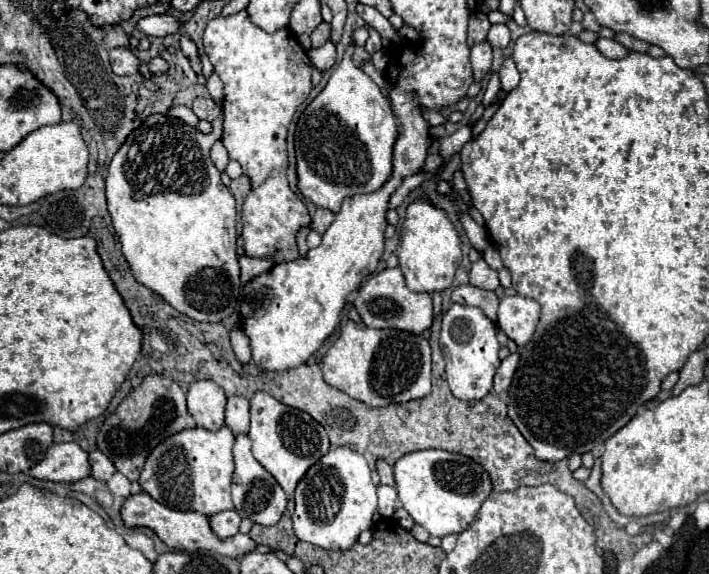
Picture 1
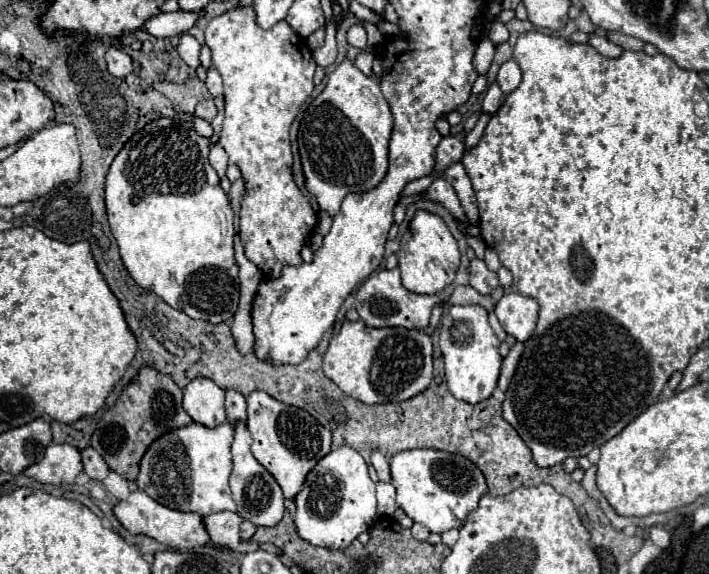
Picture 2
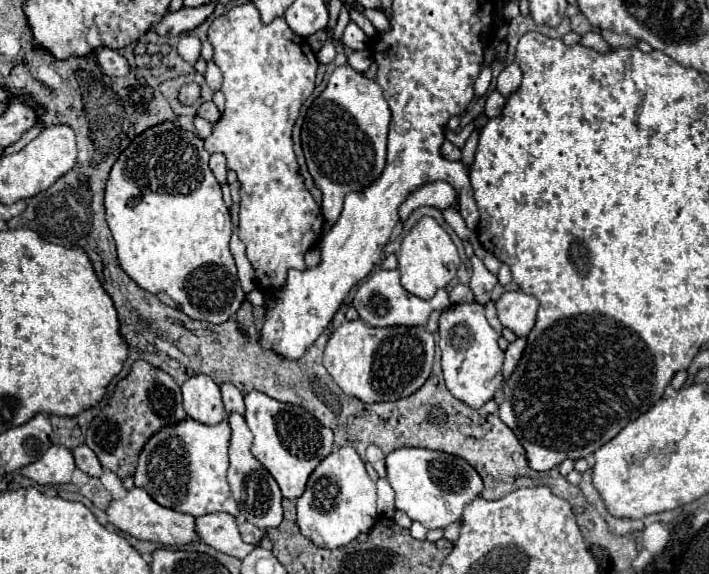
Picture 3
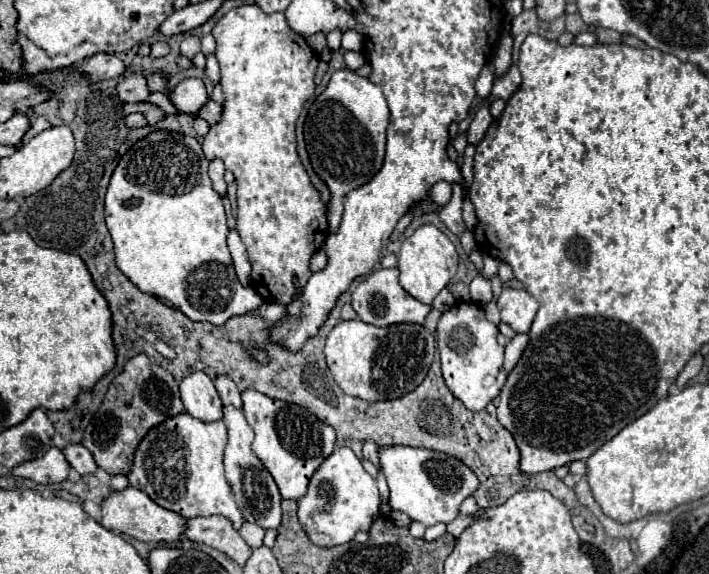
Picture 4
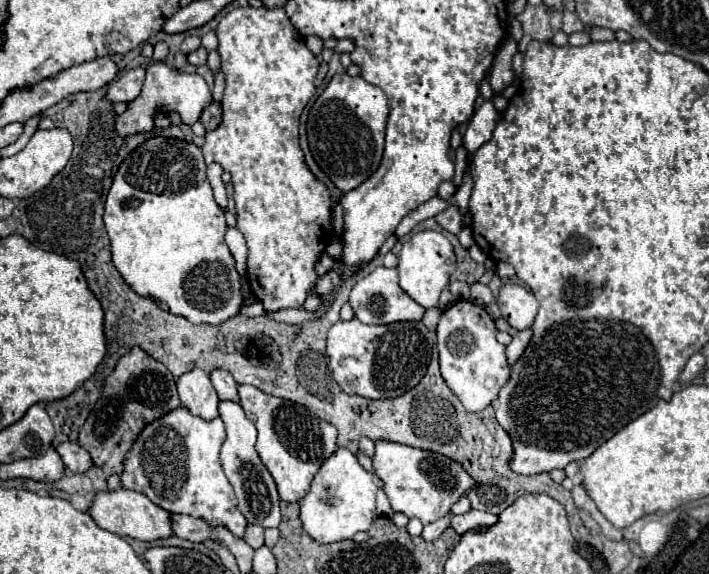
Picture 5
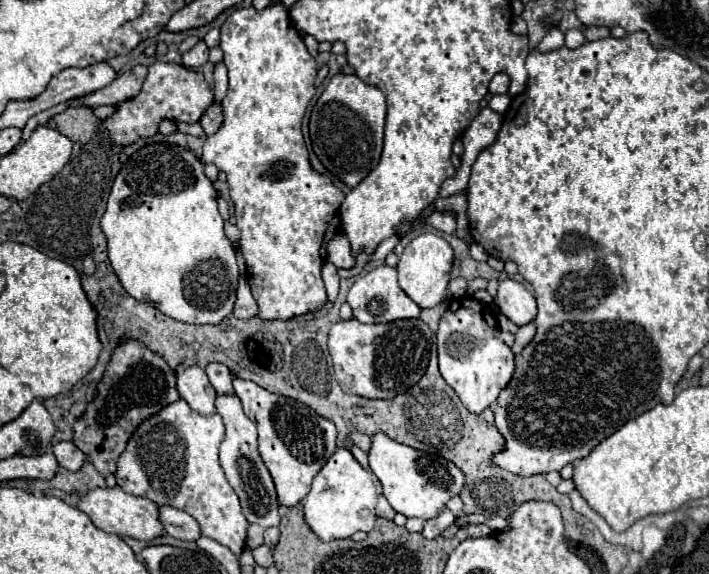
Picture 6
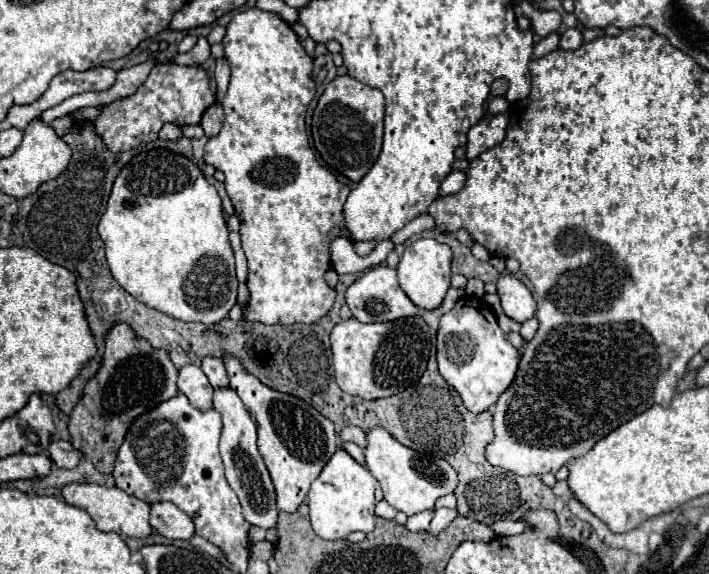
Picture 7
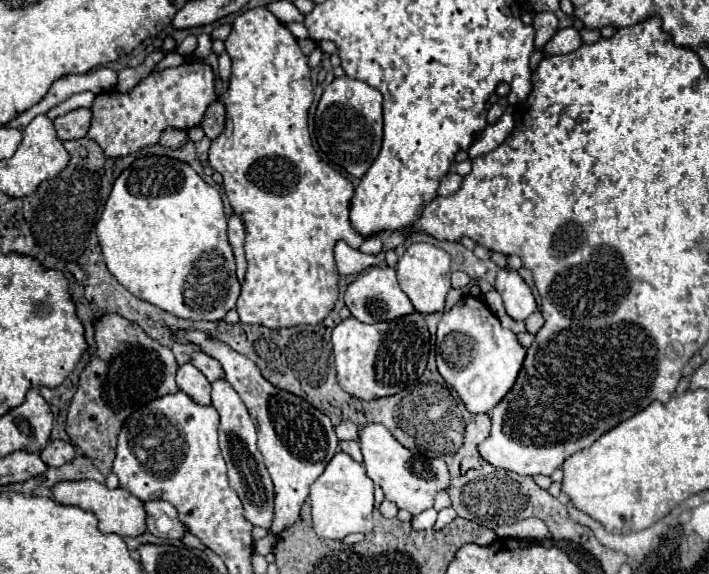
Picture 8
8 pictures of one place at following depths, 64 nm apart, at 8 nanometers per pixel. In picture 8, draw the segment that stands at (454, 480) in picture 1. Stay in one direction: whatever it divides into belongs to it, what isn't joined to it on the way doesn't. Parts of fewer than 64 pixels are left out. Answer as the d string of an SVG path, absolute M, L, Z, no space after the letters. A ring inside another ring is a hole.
M368 424L360 430L360 438L358 438L360 450L364 454L364 468L368 472L368 476L372 478L374 484L378 484L386 498L392 500L394 504L398 504L398 508L406 508L412 514L418 514L428 508L432 508L434 502L434 494L438 490L446 490L448 488L448 468L442 460L434 458L424 458L422 454L416 454L416 464L414 462L414 454L410 450L406 450L392 434L386 426L382 424Z

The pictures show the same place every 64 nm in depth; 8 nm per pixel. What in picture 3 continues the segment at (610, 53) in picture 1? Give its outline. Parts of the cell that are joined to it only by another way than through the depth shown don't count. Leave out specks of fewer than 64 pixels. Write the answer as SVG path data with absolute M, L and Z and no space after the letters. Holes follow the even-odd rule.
M588 32L588 34L584 34L582 40L580 40L580 44L582 44L582 46L588 46L588 48L594 48L594 50L600 50L600 52L610 50L610 46L608 46L608 44L602 40L602 36L596 34L596 32Z

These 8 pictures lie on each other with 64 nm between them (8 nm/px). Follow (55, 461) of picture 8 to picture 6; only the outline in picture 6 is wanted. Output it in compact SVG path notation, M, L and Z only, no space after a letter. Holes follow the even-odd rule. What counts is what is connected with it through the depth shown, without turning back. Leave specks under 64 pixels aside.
M58 442L52 446L52 452L58 464L66 470L80 470L80 466L86 462L86 454L78 450L72 442Z

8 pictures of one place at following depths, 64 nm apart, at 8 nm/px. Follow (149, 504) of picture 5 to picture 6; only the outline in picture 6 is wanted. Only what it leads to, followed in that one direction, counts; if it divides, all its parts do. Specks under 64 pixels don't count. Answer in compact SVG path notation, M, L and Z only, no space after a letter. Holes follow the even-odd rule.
M120 486L88 490L84 496L80 496L78 508L84 510L90 516L90 520L94 522L96 528L100 528L104 532L118 534L120 538L132 536L132 538L148 542L148 540L152 540L152 538L162 534L160 520L156 518L158 506L152 500L148 500L148 498L140 498L140 496L132 496L132 494L124 492Z

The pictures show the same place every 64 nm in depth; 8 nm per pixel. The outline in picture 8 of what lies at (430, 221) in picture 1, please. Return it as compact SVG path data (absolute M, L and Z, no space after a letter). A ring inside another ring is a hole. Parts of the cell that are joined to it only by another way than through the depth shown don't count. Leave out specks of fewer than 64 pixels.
M426 242L412 244L404 252L404 256L398 260L396 274L398 274L400 288L408 294L416 312L420 312L424 316L432 314L432 312L444 312L446 294L450 290L450 256L448 256L448 252L436 248L434 244L426 244Z

